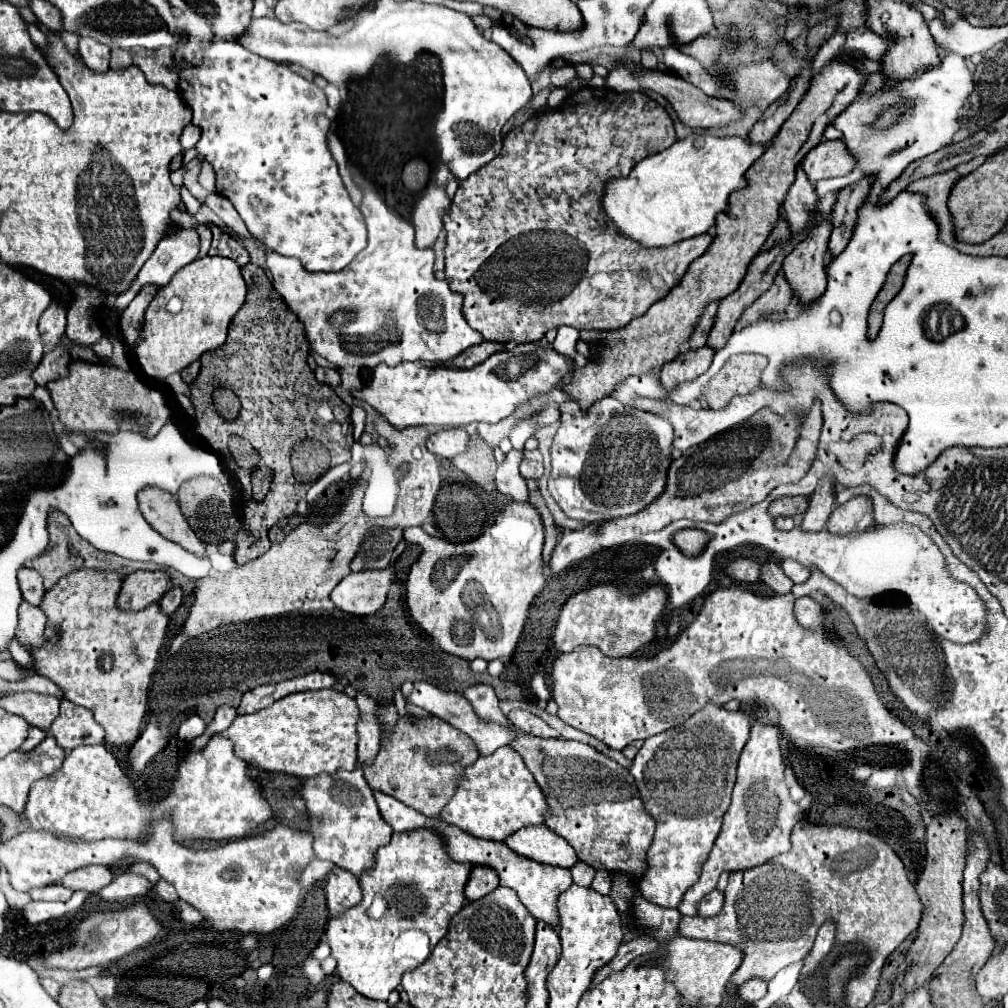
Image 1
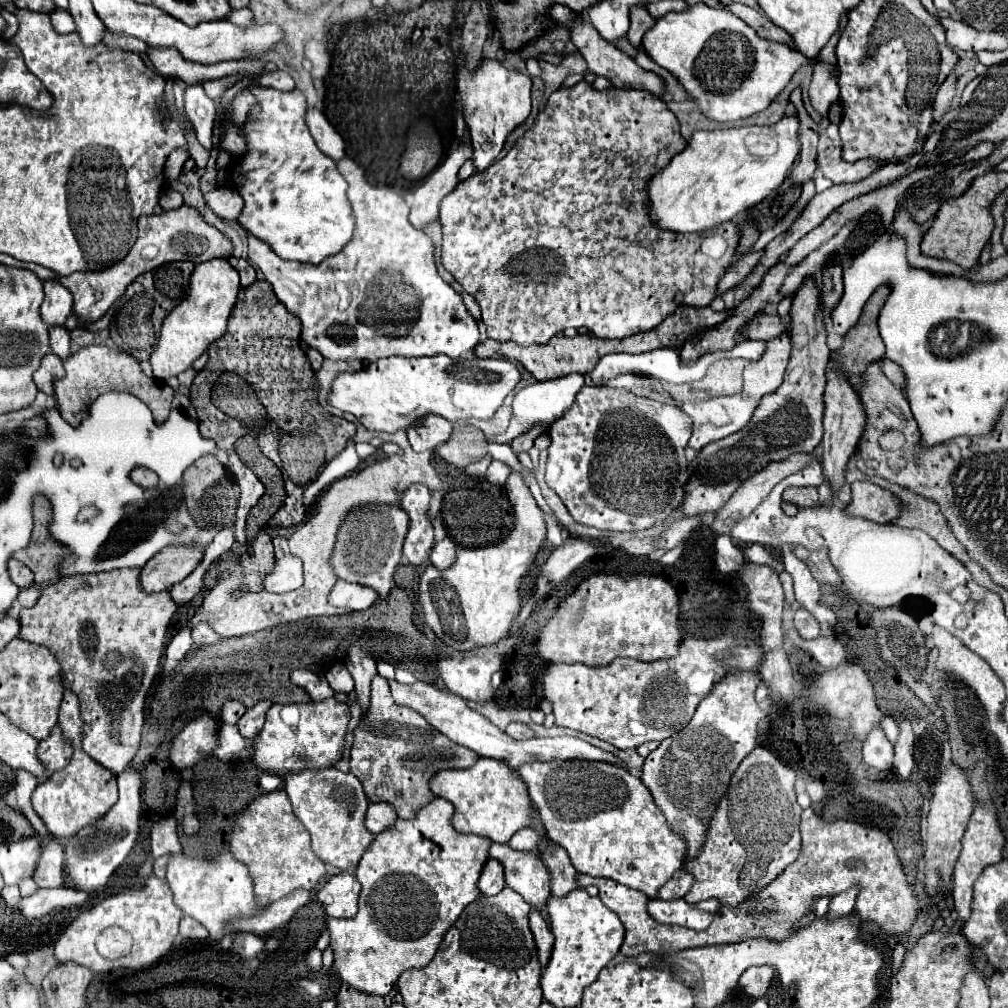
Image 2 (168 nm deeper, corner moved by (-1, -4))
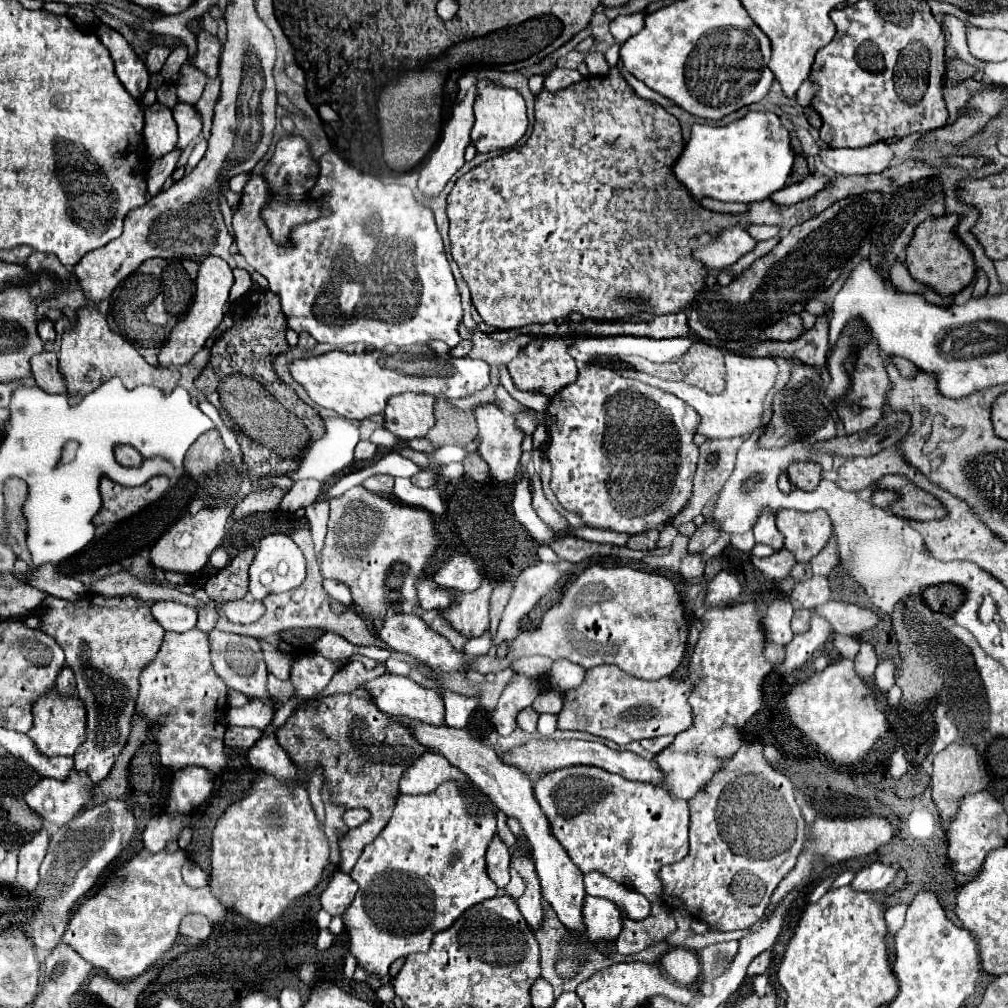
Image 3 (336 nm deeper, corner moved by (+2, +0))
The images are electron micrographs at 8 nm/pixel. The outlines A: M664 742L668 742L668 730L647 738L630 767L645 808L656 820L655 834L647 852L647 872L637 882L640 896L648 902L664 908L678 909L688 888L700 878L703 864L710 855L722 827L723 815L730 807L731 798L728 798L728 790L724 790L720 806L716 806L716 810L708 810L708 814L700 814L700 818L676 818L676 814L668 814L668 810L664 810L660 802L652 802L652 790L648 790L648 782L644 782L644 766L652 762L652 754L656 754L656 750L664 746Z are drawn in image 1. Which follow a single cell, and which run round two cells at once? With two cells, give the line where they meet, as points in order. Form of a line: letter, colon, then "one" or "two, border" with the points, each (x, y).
A: one

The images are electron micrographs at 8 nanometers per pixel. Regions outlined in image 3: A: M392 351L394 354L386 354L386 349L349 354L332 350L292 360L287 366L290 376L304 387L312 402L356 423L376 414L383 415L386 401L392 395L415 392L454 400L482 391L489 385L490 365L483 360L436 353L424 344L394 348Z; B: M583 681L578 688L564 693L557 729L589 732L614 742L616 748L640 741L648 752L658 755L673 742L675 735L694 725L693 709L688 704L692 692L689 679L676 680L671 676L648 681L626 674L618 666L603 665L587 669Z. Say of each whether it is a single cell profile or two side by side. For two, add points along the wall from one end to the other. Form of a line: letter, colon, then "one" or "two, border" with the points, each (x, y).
A: one
B: two, border (674, 735), (664, 734), (643, 738), (640, 741)

